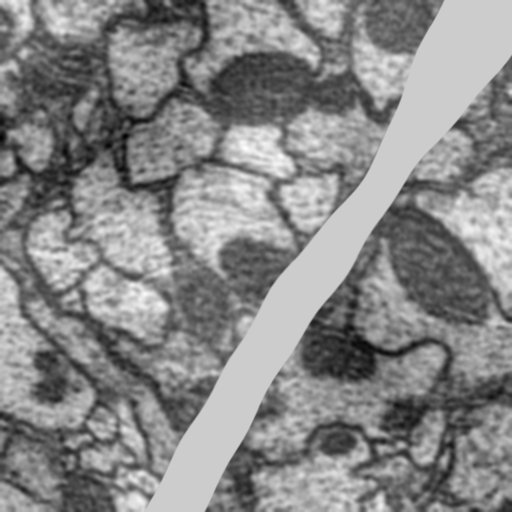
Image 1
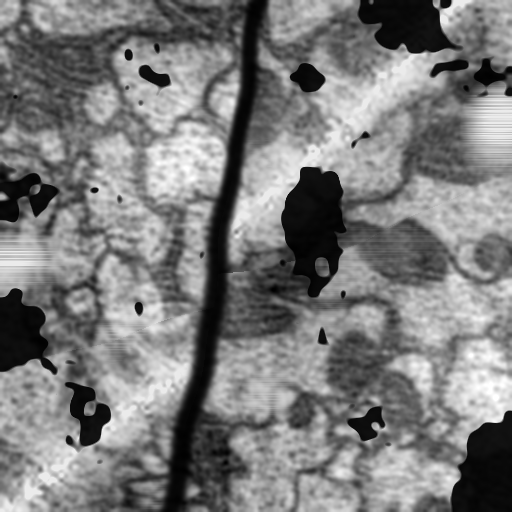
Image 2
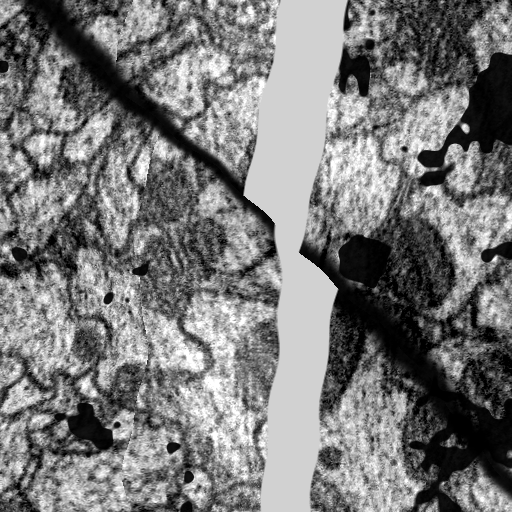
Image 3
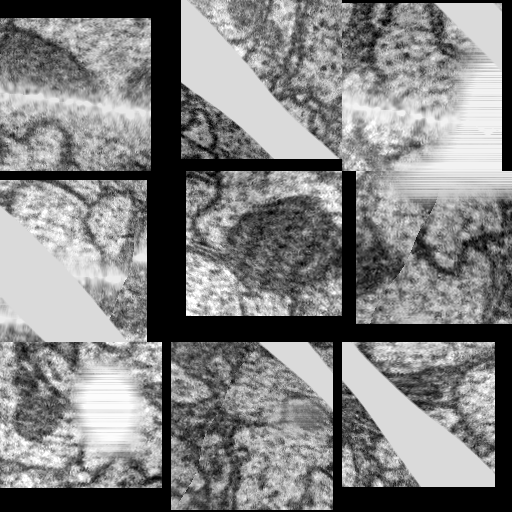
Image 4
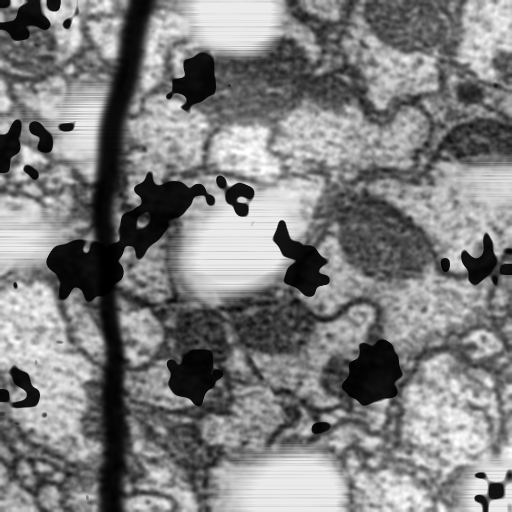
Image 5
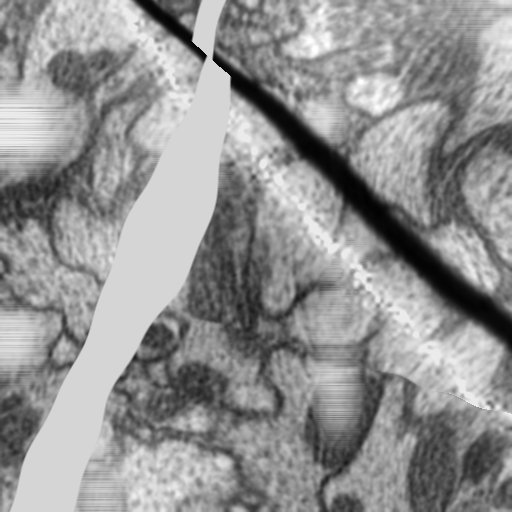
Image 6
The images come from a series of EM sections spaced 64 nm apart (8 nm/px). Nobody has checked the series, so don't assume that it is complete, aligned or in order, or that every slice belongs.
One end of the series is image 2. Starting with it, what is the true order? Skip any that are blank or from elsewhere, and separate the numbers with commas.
2, 6, 4, 3, 5, 1

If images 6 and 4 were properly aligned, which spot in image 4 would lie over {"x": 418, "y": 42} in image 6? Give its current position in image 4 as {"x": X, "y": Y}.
{"x": 354, "y": 422}

